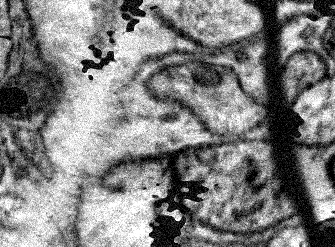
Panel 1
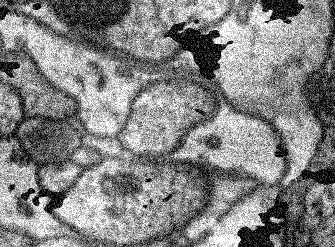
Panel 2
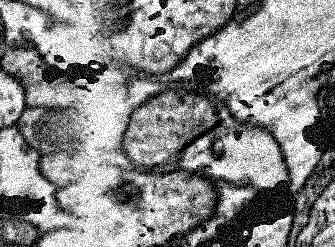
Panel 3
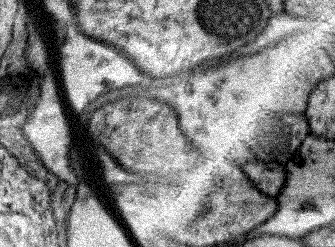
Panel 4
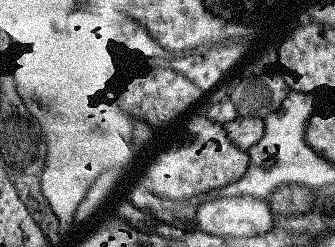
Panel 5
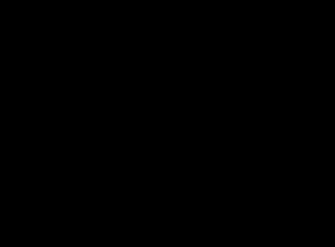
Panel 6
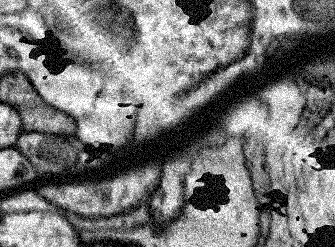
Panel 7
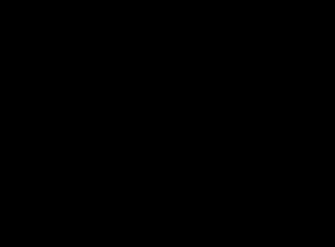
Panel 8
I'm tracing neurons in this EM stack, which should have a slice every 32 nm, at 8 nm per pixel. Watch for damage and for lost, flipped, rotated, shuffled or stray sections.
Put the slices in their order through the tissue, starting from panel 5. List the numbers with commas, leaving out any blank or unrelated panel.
5, 3, 2, 4, 7, 1

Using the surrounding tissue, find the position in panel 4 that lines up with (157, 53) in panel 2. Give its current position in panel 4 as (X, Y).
(156, 68)

